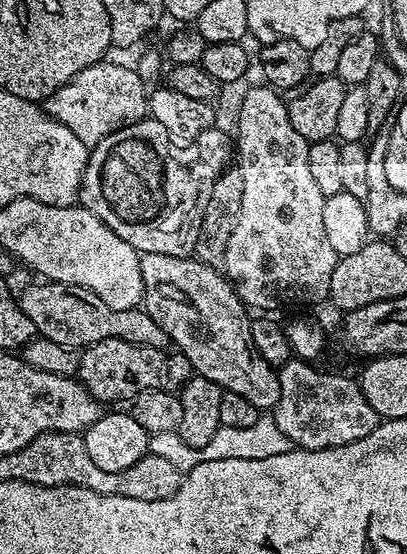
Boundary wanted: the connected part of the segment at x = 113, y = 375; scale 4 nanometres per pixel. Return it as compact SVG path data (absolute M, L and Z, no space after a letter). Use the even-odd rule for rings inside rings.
M108 339L92 343L80 352L77 365L79 382L86 387L102 405L117 405L120 399L132 401L139 393L162 386L165 378L167 355L162 348L135 345L122 339Z

